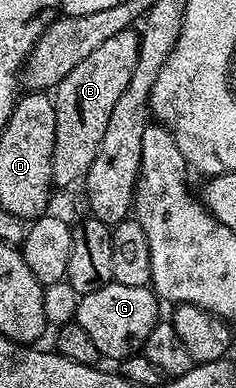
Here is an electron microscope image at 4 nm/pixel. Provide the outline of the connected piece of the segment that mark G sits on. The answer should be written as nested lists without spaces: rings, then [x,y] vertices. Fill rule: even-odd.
[[[116,283],[105,284],[100,290],[85,293],[78,302],[76,323],[84,326],[88,338],[92,338],[99,357],[106,356],[117,362],[125,356],[135,355],[160,322],[158,316],[160,301],[147,286],[120,286]]]

